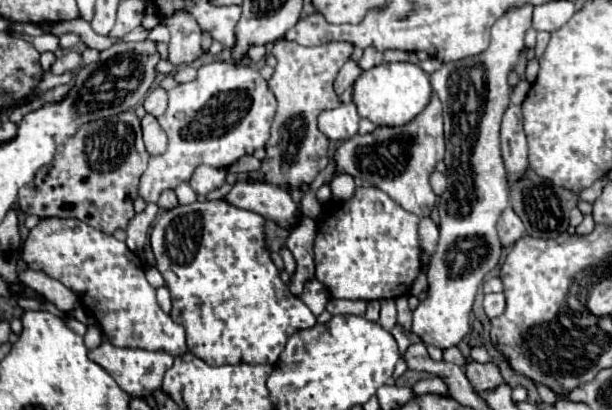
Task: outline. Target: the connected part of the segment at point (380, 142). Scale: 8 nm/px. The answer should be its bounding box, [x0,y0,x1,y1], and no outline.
[333,94,443,218]

